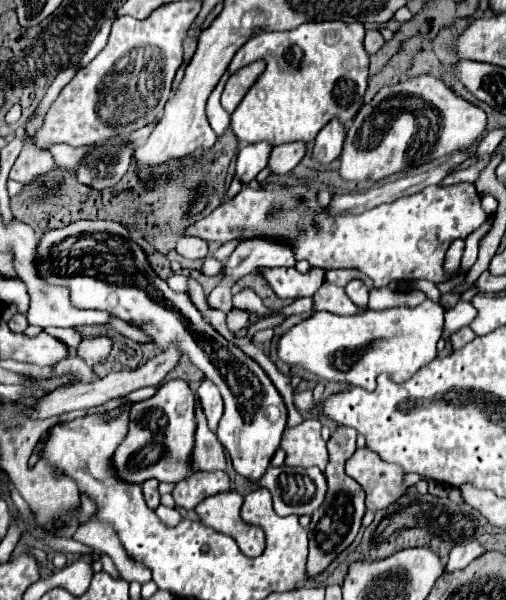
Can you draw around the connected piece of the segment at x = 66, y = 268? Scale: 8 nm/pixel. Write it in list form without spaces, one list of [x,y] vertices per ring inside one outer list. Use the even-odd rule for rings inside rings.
[[[79,220],[59,230],[49,230],[41,236],[39,248],[37,248],[37,268],[41,278],[47,284],[55,286],[67,286],[71,290],[71,302],[77,308],[91,308],[91,310],[105,310],[121,320],[129,320],[133,324],[139,324],[145,334],[149,334],[155,344],[165,350],[171,344],[175,344],[183,354],[191,358],[191,362],[217,384],[223,400],[225,400],[225,412],[219,420],[217,438],[227,448],[233,468],[237,474],[247,478],[261,478],[265,470],[271,464],[271,458],[275,450],[279,448],[281,434],[285,430],[287,422],[287,410],[283,404],[283,398],[279,396],[273,382],[267,378],[263,368],[245,356],[237,346],[221,338],[213,330],[211,324],[207,324],[201,316],[201,312],[195,308],[195,304],[189,300],[187,294],[173,292],[165,280],[161,280],[149,266],[143,250],[129,238],[129,232],[119,224],[111,220]]]

